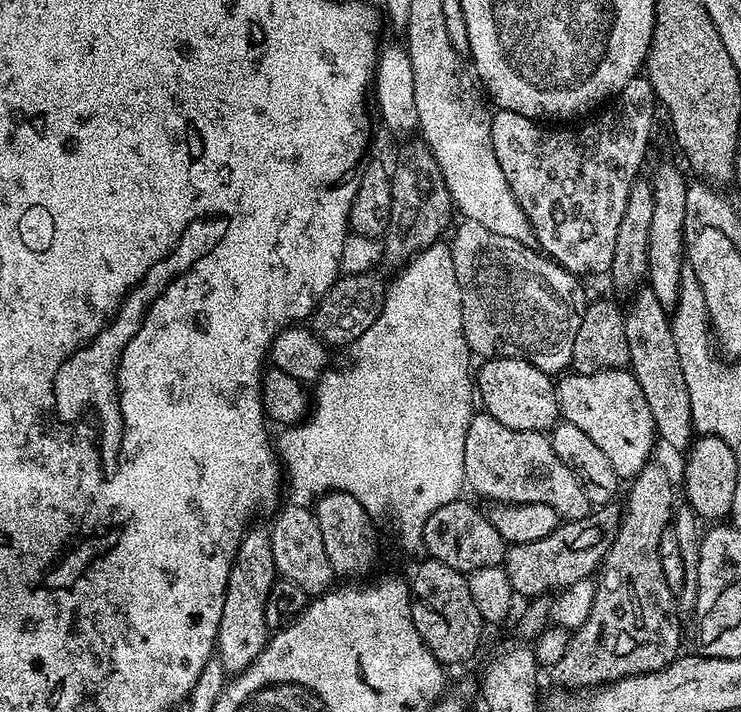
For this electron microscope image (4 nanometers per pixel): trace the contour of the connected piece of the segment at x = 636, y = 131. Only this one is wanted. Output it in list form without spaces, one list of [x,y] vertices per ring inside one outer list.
[[[637,74],[634,78],[630,78],[630,82],[626,82],[626,86],[622,86],[618,100],[619,102],[616,103],[621,102],[621,104],[613,103],[611,106],[608,106],[613,106],[613,108],[605,107],[603,111],[599,113],[601,116],[598,117],[597,120],[589,119],[587,122],[584,122],[589,122],[589,124],[584,124],[581,126],[581,128],[568,128],[572,126],[556,126],[560,128],[548,128],[552,126],[545,126],[543,123],[526,118],[522,114],[514,114],[513,112],[506,112],[503,110],[496,110],[492,112],[492,137],[494,138],[494,154],[498,154],[498,166],[502,166],[502,174],[506,174],[506,182],[510,182],[510,190],[513,194],[516,195],[516,200],[522,206],[522,210],[528,215],[528,221],[532,223],[532,231],[534,233],[535,239],[537,241],[541,240],[541,242],[544,243],[544,245],[542,245],[543,251],[547,253],[551,259],[555,260],[556,263],[561,264],[561,266],[565,268],[567,272],[574,272],[576,273],[577,277],[580,278],[585,278],[584,276],[592,276],[595,274],[595,272],[607,273],[612,267],[612,259],[614,258],[614,238],[618,238],[618,225],[622,223],[622,214],[626,214],[626,202],[630,198],[630,190],[632,189],[632,185],[636,183],[638,177],[641,175],[640,167],[643,166],[644,155],[646,155],[648,152],[648,139],[650,139],[652,136],[652,123],[654,123],[656,120],[656,108],[658,112],[656,91],[654,90],[654,86],[648,81],[647,75],[644,74]]]

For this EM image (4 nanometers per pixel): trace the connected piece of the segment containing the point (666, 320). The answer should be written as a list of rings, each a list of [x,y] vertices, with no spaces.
[[[644,286],[635,293],[632,305],[624,312],[626,326],[626,342],[630,346],[628,359],[630,371],[638,386],[642,386],[642,394],[646,394],[646,402],[650,406],[650,414],[656,423],[656,435],[665,440],[674,451],[683,453],[694,439],[692,411],[690,410],[690,390],[686,390],[686,374],[682,374],[682,362],[678,358],[678,346],[674,342],[672,322],[669,309],[658,302],[658,294],[650,286]]]

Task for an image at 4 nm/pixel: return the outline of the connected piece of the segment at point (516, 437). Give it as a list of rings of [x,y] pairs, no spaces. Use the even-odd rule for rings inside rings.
[[[480,410],[473,415],[470,430],[466,430],[466,450],[464,451],[464,479],[467,487],[473,488],[480,496],[501,504],[514,504],[514,498],[524,498],[530,486],[550,480],[552,484],[562,478],[562,474],[572,471],[554,454],[551,439],[543,432],[530,430],[510,430],[502,426],[498,418]]]

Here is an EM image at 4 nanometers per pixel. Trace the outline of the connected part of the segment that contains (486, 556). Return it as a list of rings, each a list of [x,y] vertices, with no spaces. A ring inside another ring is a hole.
[[[461,498],[450,502],[446,506],[441,506],[439,510],[434,510],[430,518],[426,518],[426,530],[424,531],[424,550],[431,559],[442,562],[454,570],[470,574],[474,570],[483,568],[499,568],[506,559],[506,545],[502,534],[494,530],[494,526],[488,521],[487,515],[483,511],[479,512],[472,504],[467,504],[467,499]]]

